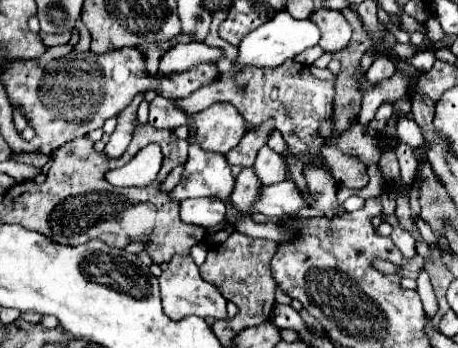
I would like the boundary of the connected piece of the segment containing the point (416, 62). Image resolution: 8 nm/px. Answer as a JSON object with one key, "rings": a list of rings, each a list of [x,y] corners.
{"rings":[[[419,52],[419,54],[415,54],[413,58],[400,58],[397,57],[399,60],[404,60],[408,64],[412,65],[413,68],[423,68],[423,70],[429,70],[431,66],[433,66],[433,62],[435,62],[435,54],[433,52]]]}

